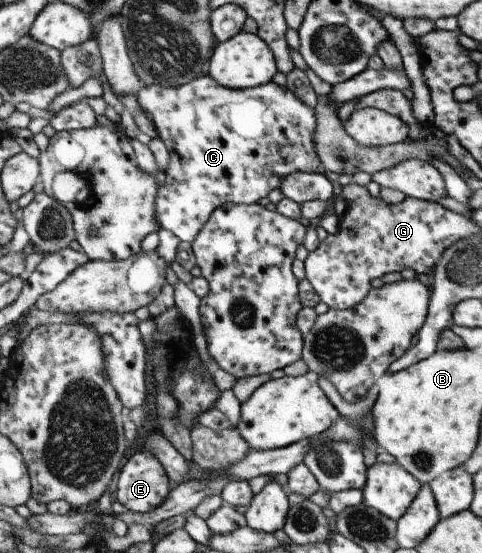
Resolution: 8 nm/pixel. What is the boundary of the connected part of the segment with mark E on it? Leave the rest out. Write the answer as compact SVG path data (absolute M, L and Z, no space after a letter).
M140 449L123 466L116 484L116 500L129 511L146 514L166 502L173 491L164 465L150 449Z

